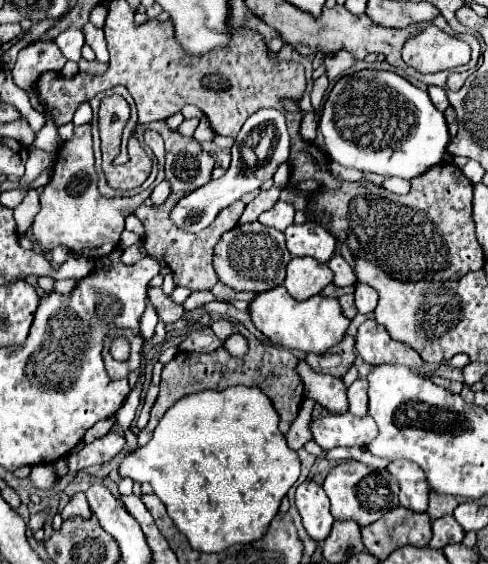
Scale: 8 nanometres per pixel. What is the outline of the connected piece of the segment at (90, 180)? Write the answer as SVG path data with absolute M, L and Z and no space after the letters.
M90 125L76 127L72 139L62 143L56 155L52 181L40 193L40 213L36 215L30 229L32 237L36 239L36 245L46 251L54 249L56 245L66 245L74 253L80 253L90 259L100 259L110 251L114 251L116 245L120 243L120 233L124 231L126 215L130 215L138 205L142 205L150 197L153 188L165 179L166 152L162 137L156 131L146 131L144 139L157 159L159 173L156 180L148 191L142 191L136 197L106 199L98 191L98 175L94 169Z

